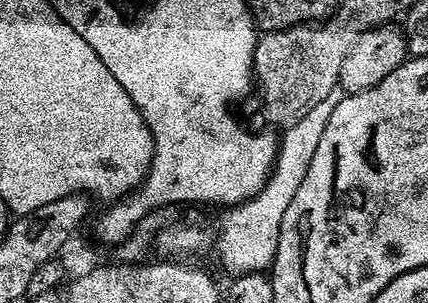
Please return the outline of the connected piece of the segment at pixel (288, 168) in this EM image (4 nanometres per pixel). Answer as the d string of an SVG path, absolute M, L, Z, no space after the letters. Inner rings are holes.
M331 90L323 101L317 101L313 109L301 117L292 127L286 128L281 135L281 150L271 168L271 176L266 185L256 195L244 203L237 203L226 208L219 229L219 263L227 277L244 275L245 273L266 272L275 260L277 253L277 237L281 229L281 217L285 217L285 209L289 209L293 196L301 181L305 181L307 160L311 159L317 149L317 141L321 141L321 133L325 131L325 121L329 121L329 113L337 109L343 100L344 92Z

